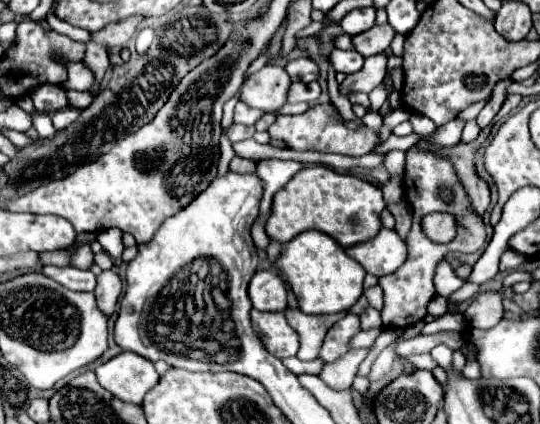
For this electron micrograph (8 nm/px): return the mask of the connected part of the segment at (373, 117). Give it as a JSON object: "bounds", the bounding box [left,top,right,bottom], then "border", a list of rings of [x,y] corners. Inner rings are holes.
{"bounds":[362,113,383,146],"border":[[[367,113],[363,118],[362,118],[363,123],[373,129],[376,134],[377,134],[377,144],[376,146],[382,144],[382,140],[380,138],[379,130],[381,128],[381,125],[383,123],[383,117],[380,115],[380,113]]]}

